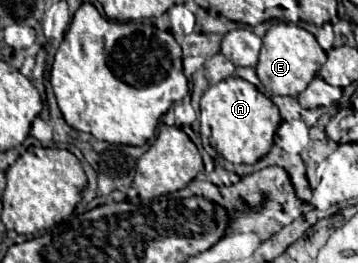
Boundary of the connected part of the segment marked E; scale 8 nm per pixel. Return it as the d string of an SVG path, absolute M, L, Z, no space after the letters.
M279 21L273 23L263 37L263 47L255 71L267 93L297 97L315 79L323 63L325 63L325 51L311 33L295 23Z

